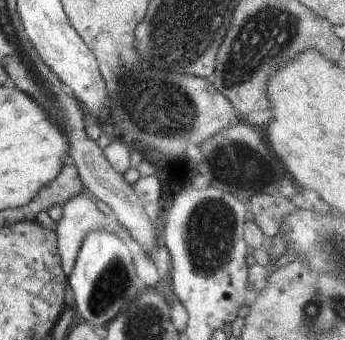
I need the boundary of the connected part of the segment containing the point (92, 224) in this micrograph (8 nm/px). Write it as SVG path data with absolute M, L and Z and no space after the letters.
M88 189L74 195L62 204L62 218L57 224L58 250L62 259L62 268L66 276L73 273L77 252L88 231L104 229L111 235L120 237L135 247L130 234L123 233L124 228L118 220L110 221L95 205Z

